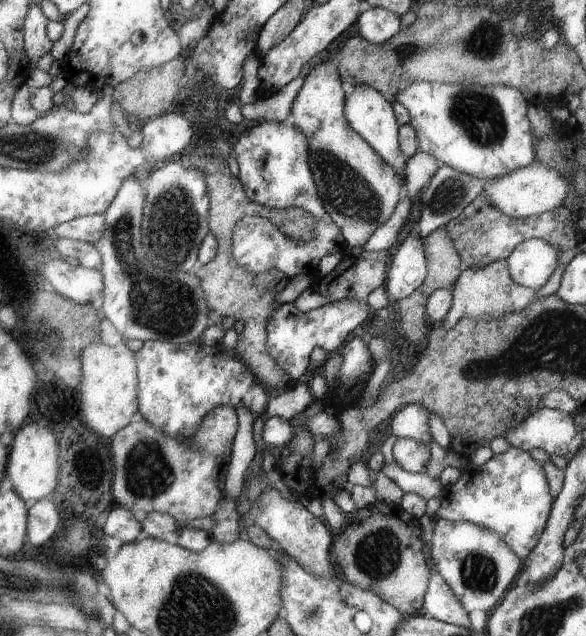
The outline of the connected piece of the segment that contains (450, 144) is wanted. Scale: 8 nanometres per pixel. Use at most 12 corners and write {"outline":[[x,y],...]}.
{"outline":[[414,81],[418,151],[482,180],[535,162],[519,89]]}

